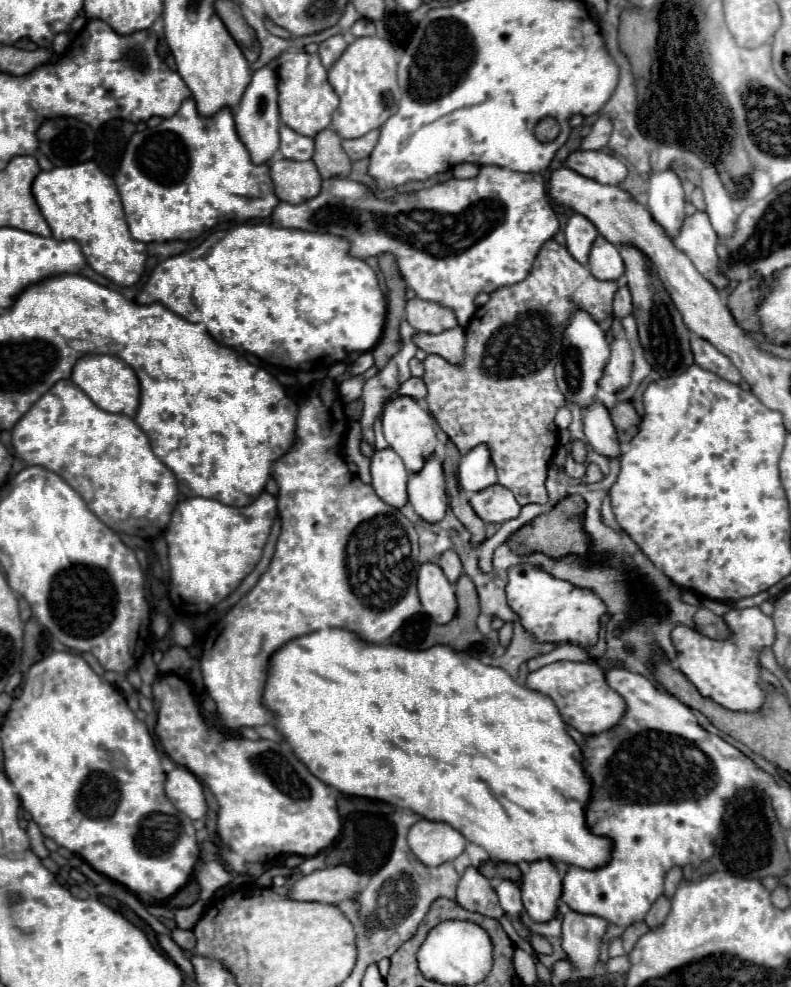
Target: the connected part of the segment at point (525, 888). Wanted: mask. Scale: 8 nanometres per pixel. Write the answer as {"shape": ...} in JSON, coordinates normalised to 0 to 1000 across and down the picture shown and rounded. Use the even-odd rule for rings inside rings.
{"shape":[[[693,870],[673,872],[657,893],[660,915],[673,931],[695,931],[703,923],[703,913],[710,905],[710,889],[703,876]]]}

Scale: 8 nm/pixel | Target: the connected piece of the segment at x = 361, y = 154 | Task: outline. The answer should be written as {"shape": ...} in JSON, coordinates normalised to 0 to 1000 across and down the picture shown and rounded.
{"shape":[[[468,133],[468,135],[463,135],[460,139],[453,139],[453,141],[435,141],[432,149],[445,163],[455,163],[455,161],[468,159],[468,155],[470,155],[470,151],[478,143],[478,137],[480,137],[480,133]]]}

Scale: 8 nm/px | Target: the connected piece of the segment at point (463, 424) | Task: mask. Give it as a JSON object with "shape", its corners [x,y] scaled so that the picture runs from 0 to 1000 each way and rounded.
{"shape":[[[700,242],[690,244],[673,268],[673,275],[670,279],[657,285],[657,287],[650,287],[650,289],[642,289],[642,291],[632,291],[627,295],[619,297],[619,305],[612,309],[612,311],[604,311],[599,321],[594,323],[594,329],[589,333],[589,341],[592,341],[592,348],[589,348],[589,364],[584,370],[569,370],[564,368],[559,362],[554,360],[541,360],[536,364],[536,388],[541,392],[541,402],[539,402],[539,410],[544,414],[544,418],[549,420],[549,425],[554,427],[554,431],[559,433],[559,437],[569,443],[569,447],[582,455],[584,461],[589,461],[594,455],[599,455],[602,451],[612,449],[625,465],[625,471],[627,471],[627,477],[630,477],[630,489],[640,495],[645,495],[652,504],[652,508],[657,512],[668,512],[668,510],[690,510],[693,508],[693,499],[690,499],[690,493],[688,493],[688,487],[690,487],[690,477],[693,477],[693,467],[698,465],[700,461],[700,453],[705,451],[705,433],[700,431],[700,420],[708,412],[716,410],[716,404],[713,400],[705,396],[705,390],[703,390],[703,384],[700,384],[700,364],[708,356],[708,345],[710,345],[710,331],[716,331],[716,323],[721,321],[721,315],[726,315],[726,311],[736,311],[741,313],[751,325],[764,333],[769,335],[771,329],[774,329],[774,303],[776,303],[776,297],[781,293],[781,287],[779,285],[756,285],[751,283],[751,279],[746,279],[746,275],[733,268],[718,254],[713,248],[703,246]]]}

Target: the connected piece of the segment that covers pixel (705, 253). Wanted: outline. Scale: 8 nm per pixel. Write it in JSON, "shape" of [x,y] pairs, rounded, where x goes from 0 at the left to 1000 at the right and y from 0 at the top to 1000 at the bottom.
{"shape":[[[880,214],[875,220],[867,220],[860,238],[852,242],[852,248],[872,260],[877,271],[908,293],[918,293],[923,283],[910,275],[910,262],[905,256],[908,238],[900,232],[895,218]]]}

